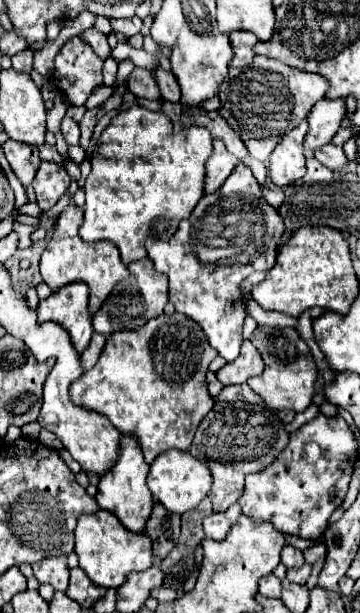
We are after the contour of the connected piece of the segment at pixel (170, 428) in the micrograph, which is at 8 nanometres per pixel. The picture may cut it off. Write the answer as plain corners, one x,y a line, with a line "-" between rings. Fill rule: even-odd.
157,316
137,330
115,332
107,338
97,364
71,384
73,402
105,414
121,432
133,432
151,464
169,448
187,450
197,424
213,408
205,374
217,352
205,340
205,332
189,316

